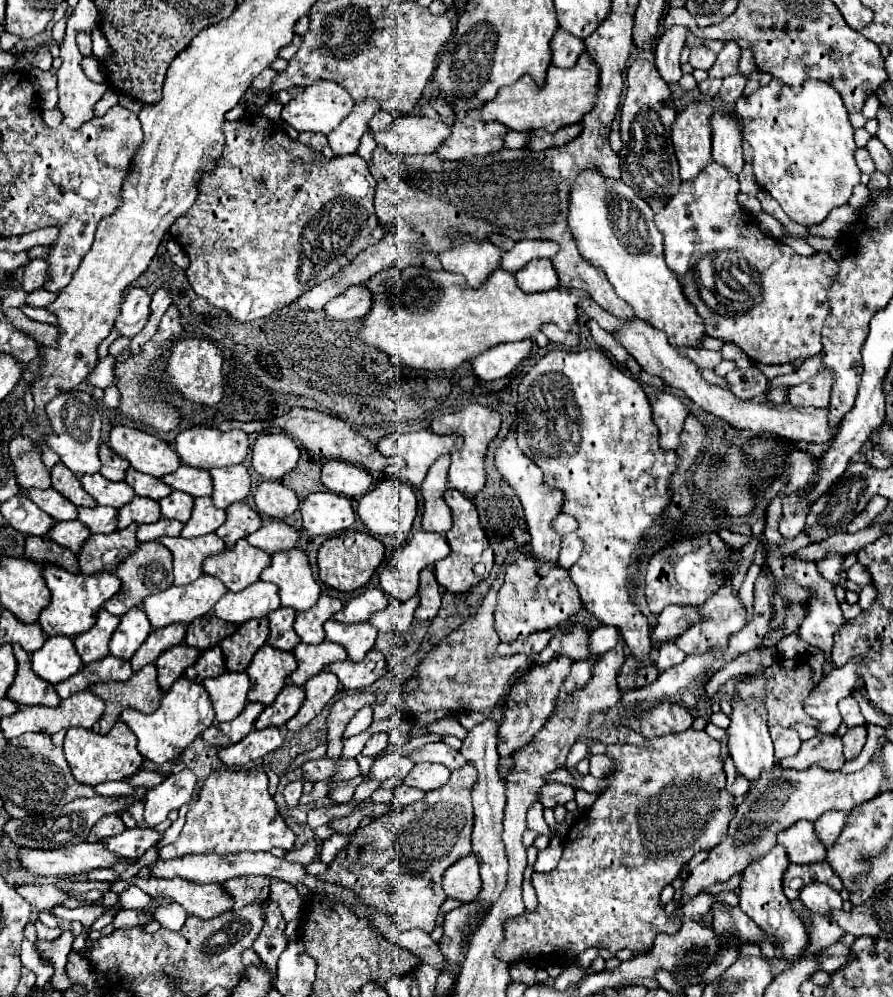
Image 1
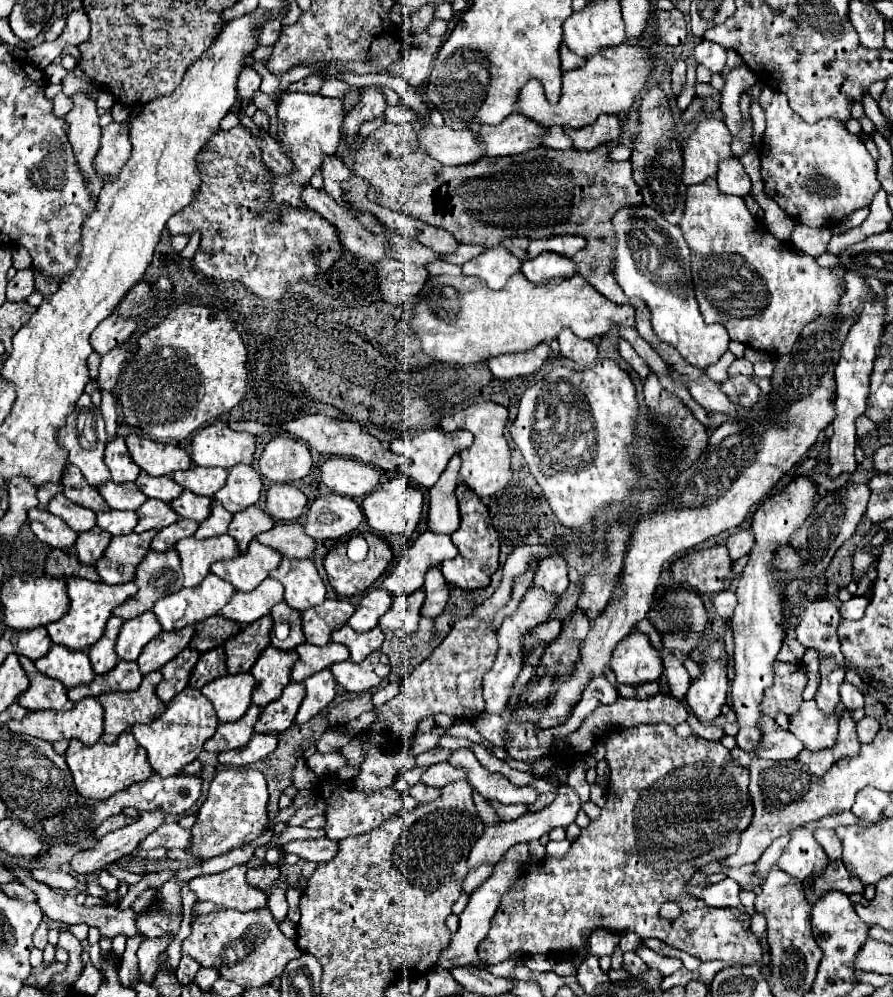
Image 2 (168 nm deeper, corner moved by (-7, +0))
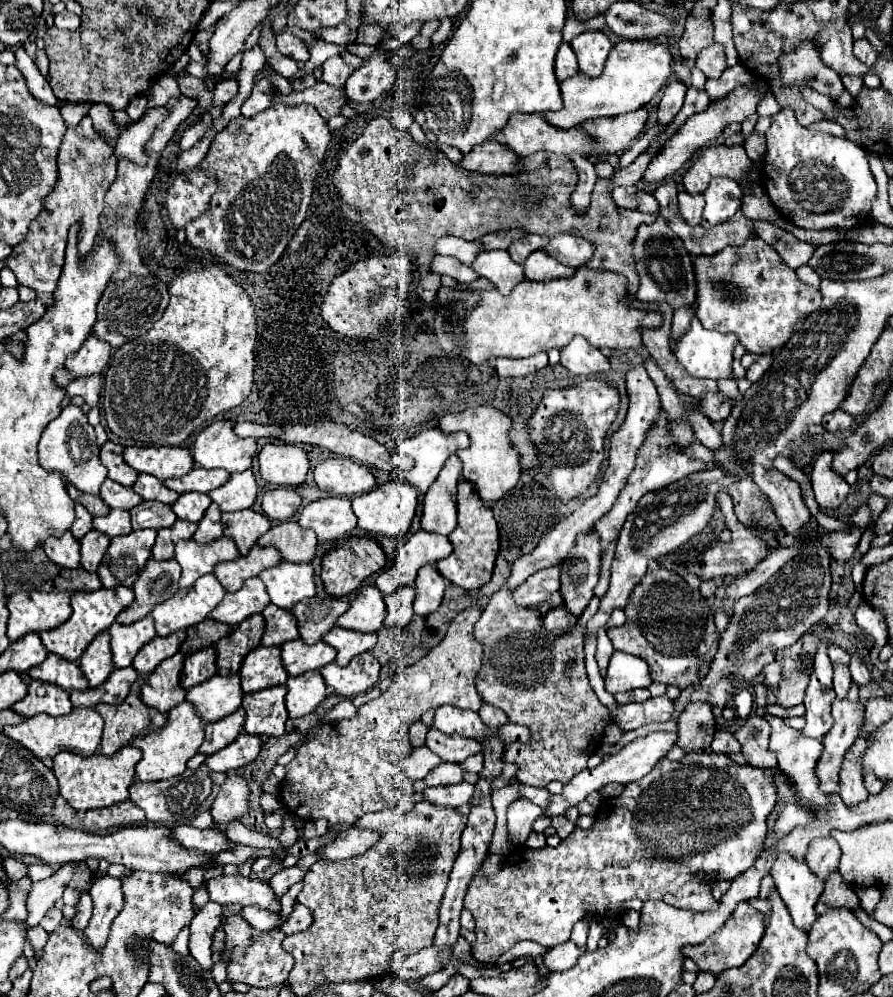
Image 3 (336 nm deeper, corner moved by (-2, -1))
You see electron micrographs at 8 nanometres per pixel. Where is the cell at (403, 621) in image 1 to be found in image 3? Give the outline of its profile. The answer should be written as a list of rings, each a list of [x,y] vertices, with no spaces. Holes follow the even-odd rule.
[[[400,587],[396,593],[384,595],[384,603],[386,603],[384,625],[386,627],[398,627],[398,629],[406,627],[412,619],[414,597],[416,597],[414,587]]]

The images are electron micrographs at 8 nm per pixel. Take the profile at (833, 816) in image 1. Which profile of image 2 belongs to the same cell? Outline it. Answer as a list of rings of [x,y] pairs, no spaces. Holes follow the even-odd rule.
[[[825,828],[815,830],[815,840],[821,844],[821,848],[829,856],[829,860],[839,860],[841,858],[841,842],[835,836],[833,830],[825,830]]]

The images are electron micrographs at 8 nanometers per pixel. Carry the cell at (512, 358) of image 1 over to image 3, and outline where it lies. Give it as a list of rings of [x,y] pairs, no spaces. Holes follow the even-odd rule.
[[[538,353],[538,355],[526,357],[526,359],[500,357],[500,359],[494,359],[492,363],[494,363],[494,369],[500,377],[526,377],[530,373],[536,373],[536,371],[544,369],[548,365],[548,355]]]

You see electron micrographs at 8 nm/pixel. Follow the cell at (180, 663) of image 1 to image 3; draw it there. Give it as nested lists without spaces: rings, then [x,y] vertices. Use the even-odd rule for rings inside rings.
[[[176,653],[160,663],[142,687],[142,701],[162,713],[170,711],[186,699],[186,689],[180,687],[180,671],[184,667],[184,653]]]

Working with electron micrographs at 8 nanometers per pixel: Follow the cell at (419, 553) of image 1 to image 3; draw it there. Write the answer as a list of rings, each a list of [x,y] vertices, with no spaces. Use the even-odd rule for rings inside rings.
[[[416,531],[400,549],[396,563],[376,577],[376,587],[384,595],[392,595],[398,587],[414,585],[418,573],[418,561],[426,561],[422,565],[434,565],[438,559],[448,557],[452,553],[452,543],[448,537]]]

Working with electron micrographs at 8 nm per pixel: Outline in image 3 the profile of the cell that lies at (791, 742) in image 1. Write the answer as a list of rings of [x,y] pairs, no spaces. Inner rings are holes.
[[[750,715],[734,733],[734,737],[742,745],[742,755],[746,757],[748,765],[762,767],[762,769],[774,769],[778,765],[778,759],[774,751],[770,751],[770,723],[758,715]]]

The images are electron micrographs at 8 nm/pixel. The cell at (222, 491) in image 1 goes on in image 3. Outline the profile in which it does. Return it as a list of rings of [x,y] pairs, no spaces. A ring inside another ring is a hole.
[[[248,469],[242,473],[232,473],[228,483],[210,491],[208,495],[222,511],[240,511],[252,507],[256,499],[256,491],[258,491],[256,479]]]

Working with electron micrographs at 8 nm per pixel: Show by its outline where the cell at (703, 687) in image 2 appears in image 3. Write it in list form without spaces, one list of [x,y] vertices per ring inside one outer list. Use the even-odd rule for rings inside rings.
[[[688,703],[678,717],[678,745],[690,751],[700,751],[710,747],[714,735],[714,713],[710,703]]]

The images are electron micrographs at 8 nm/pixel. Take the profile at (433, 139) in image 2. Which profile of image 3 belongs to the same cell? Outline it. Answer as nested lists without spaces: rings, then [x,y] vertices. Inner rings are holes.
[[[488,139],[480,145],[474,145],[468,155],[462,155],[460,161],[454,165],[466,171],[478,171],[478,173],[514,173],[518,171],[516,165],[518,157],[502,145],[498,139]]]

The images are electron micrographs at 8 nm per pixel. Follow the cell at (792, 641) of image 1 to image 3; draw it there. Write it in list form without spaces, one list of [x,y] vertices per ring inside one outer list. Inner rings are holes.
[[[796,641],[794,645],[778,651],[776,661],[784,665],[784,681],[780,683],[780,689],[778,689],[778,705],[792,707],[802,703],[804,689],[808,685],[808,677],[804,673],[806,665],[804,665],[802,643]]]

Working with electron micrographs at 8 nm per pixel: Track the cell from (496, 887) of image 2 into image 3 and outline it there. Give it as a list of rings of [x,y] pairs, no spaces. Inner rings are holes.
[[[426,947],[410,957],[402,957],[400,953],[394,955],[394,961],[390,965],[390,971],[394,977],[400,977],[404,981],[426,977],[430,973],[436,973],[442,969],[442,955],[444,951],[438,947]]]

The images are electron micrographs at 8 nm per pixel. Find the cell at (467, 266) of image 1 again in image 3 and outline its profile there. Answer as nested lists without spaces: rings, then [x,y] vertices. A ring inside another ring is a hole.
[[[484,251],[470,265],[480,277],[486,277],[496,285],[502,295],[510,295],[512,287],[524,281],[522,265],[514,263],[508,251]]]

